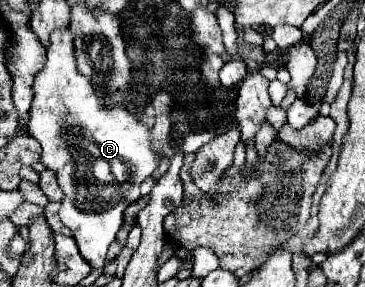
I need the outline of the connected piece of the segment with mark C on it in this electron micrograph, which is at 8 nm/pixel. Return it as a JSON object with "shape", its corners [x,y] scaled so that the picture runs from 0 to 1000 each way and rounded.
{"shape":[[[156,101],[140,122],[140,157],[129,171],[129,213],[123,233],[96,268],[96,345],[79,394],[74,449],[85,477],[96,477],[112,512],[118,540],[112,561],[129,589],[156,603],[162,652],[173,659],[178,686],[167,700],[162,756],[178,791],[200,805],[200,826],[216,854],[222,895],[266,944],[288,930],[293,875],[304,847],[315,840],[321,805],[337,784],[337,735],[353,707],[375,700],[386,686],[381,645],[419,610],[419,596],[436,582],[436,561],[447,554],[441,533],[419,526],[414,512],[414,443],[403,443],[381,408],[353,394],[337,373],[277,373],[282,324],[255,303],[244,275],[211,254],[205,220],[205,178],[200,178],[200,115],[189,101]]]}

